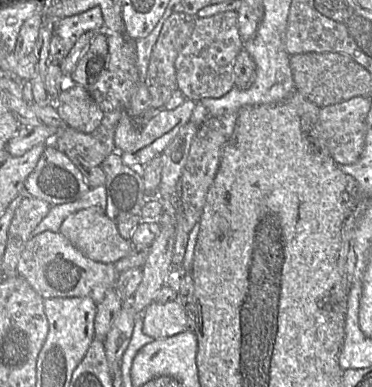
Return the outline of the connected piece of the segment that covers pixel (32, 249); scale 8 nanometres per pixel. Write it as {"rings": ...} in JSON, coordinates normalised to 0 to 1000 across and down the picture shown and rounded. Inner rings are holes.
{"rings":[[[118,597],[83,612],[70,628],[54,659],[48,685],[46,685],[46,705],[56,716],[62,716],[116,773],[161,770],[161,767],[237,767],[247,778],[253,778],[258,786],[266,786],[280,773],[288,755],[296,747],[306,744],[315,711],[317,711],[306,682],[272,680],[272,677],[261,677],[261,674],[239,669],[237,664],[223,659],[210,643],[204,643],[159,597],[156,599]]]}

